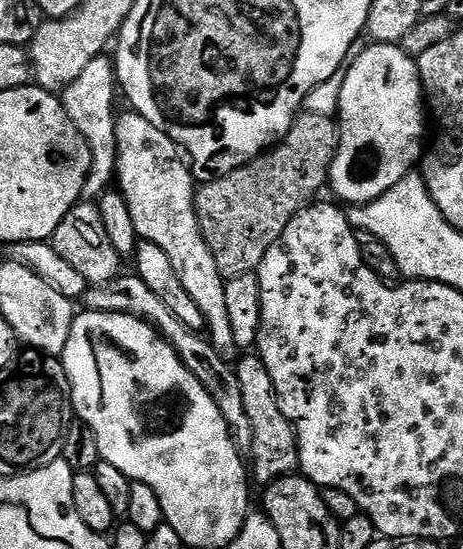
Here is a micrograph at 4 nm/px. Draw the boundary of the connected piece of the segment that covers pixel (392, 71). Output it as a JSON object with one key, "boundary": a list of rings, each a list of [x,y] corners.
{"boundary":[[[370,42],[368,46],[352,56],[351,62],[343,71],[345,80],[341,79],[339,83],[341,96],[337,115],[341,140],[329,170],[327,183],[330,188],[333,186],[334,193],[345,205],[364,205],[383,197],[387,189],[399,185],[399,181],[403,181],[403,177],[411,174],[420,164],[427,147],[427,100],[421,89],[421,74],[417,68],[416,58],[395,43]]]}

